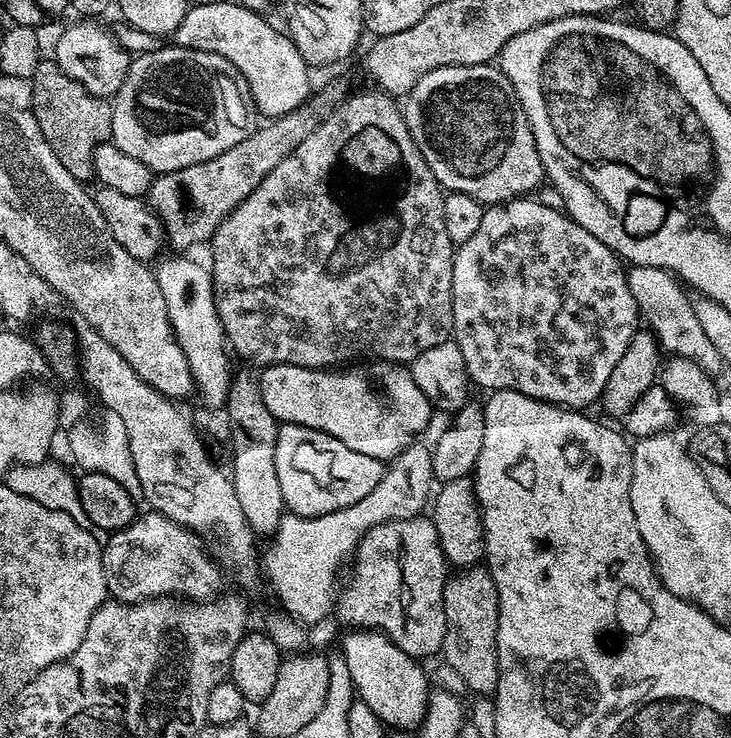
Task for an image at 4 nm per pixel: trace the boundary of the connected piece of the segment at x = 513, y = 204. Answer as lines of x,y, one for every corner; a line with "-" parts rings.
517,198
506,200
503,204
493,204
485,207
482,214
482,223
464,244
455,249
452,265
454,266
454,322
452,323
452,336
458,350
462,350
462,358
466,362
469,381
480,388
488,388
492,392
514,390
526,394
535,400
547,404
558,404
565,410
584,410
587,404
592,404
604,395
604,387
614,374
614,366
618,366
618,358
626,354
626,346
630,338
638,330
638,317
640,310
636,305
633,294
630,292
626,277
626,268
619,256
611,252
590,230
578,226
578,222
565,214
559,207
551,208
536,198

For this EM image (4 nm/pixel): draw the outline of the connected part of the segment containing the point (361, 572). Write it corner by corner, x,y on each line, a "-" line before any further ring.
418,515
409,520
391,520
374,526
356,547
352,577
348,585
339,589
334,605
337,616
352,630
375,630
384,633
394,646
417,658
432,656
441,651
446,638
446,610
444,609
444,582
446,561
438,546
438,530
431,519

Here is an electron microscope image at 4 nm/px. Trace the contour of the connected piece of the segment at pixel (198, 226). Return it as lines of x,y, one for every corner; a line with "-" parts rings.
303,106
285,116
269,119
261,128
259,125
238,146
218,154
218,158
186,166
182,170
161,171
161,176
159,173
153,179
146,200
160,219
167,247
207,245
221,222
256,189
258,182
262,182
270,170
274,170
274,166
278,166
278,162
282,162
282,158
286,158
298,146
302,146
310,134
314,134
321,119
321,113
316,113
310,106

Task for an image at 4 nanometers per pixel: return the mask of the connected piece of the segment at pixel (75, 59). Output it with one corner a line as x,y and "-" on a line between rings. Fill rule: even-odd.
76,22
56,40
54,59
58,67
74,82
78,82
90,94
105,98
115,97
117,90
126,82
130,63
130,53
124,49
111,31
109,33
100,22

